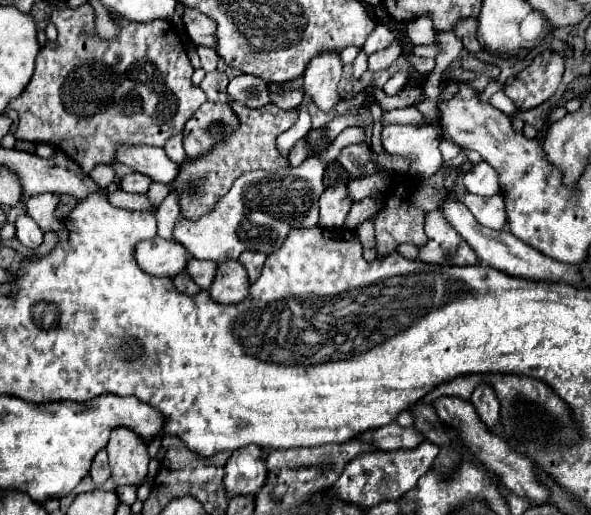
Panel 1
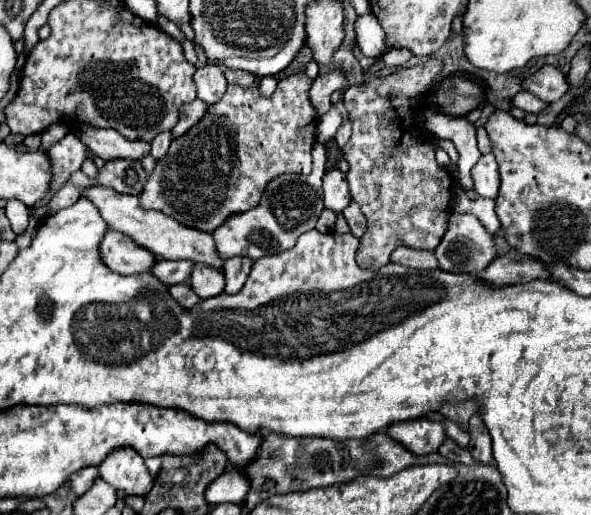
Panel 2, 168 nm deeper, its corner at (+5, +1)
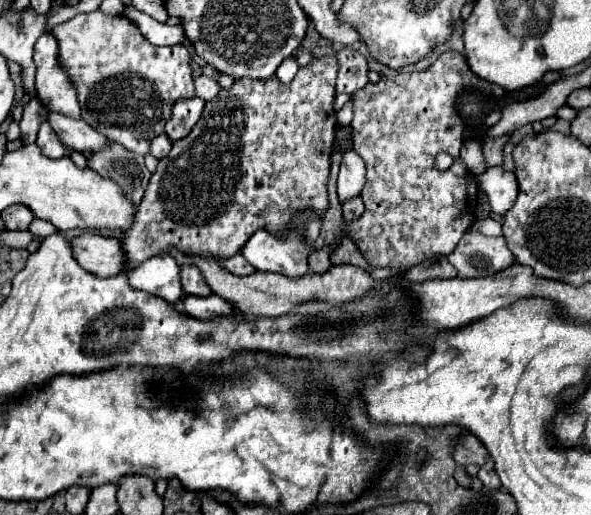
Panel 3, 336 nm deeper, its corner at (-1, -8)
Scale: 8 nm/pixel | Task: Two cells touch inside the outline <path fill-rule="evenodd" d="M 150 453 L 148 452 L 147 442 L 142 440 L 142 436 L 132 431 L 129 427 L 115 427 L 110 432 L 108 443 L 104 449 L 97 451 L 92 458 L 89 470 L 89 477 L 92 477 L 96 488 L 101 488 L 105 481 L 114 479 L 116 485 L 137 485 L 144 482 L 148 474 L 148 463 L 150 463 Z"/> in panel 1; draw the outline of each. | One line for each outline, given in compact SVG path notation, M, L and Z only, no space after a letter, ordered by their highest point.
M115 427L110 432L105 447L111 477L116 485L137 485L144 482L148 474L150 453L147 442L129 427Z
M100 449L92 458L92 464L89 470L89 477L92 477L96 488L101 488L105 481L111 476L111 470L108 462L108 453L106 449Z

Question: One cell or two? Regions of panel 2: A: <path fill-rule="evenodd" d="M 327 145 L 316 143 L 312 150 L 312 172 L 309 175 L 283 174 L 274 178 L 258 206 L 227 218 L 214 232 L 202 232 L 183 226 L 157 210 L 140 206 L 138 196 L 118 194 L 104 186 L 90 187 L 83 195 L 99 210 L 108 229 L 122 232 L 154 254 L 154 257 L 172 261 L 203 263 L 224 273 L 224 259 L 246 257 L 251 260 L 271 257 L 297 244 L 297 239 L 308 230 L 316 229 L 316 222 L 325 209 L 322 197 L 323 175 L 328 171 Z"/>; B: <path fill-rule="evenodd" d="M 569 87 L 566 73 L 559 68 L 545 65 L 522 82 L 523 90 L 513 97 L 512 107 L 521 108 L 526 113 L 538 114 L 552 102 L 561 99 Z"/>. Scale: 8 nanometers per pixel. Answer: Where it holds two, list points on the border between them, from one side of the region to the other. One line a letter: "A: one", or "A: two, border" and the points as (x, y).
A: two, border (212, 233), (216, 252), (223, 259)
B: two, border (523, 90), (534, 93), (549, 104)

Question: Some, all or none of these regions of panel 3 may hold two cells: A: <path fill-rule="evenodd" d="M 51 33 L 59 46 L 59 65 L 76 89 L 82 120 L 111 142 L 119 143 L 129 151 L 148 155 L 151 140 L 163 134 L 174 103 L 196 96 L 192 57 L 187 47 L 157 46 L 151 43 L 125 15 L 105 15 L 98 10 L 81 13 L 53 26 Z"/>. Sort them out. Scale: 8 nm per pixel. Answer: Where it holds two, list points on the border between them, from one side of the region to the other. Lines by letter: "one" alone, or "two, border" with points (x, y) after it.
A: one

